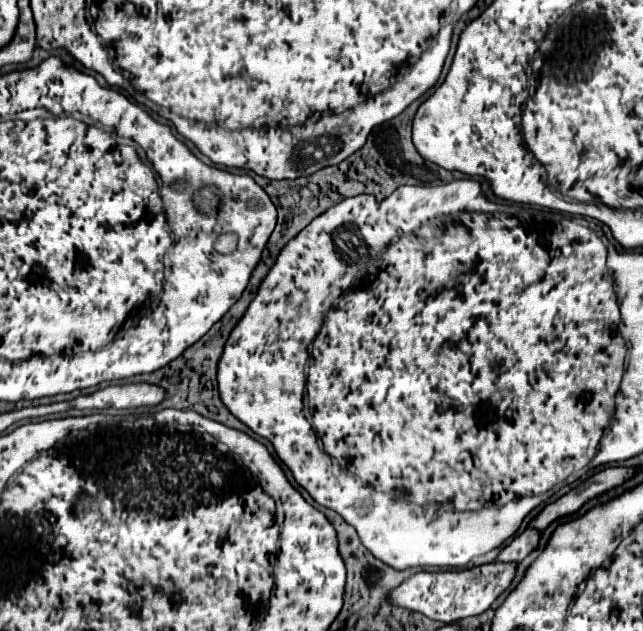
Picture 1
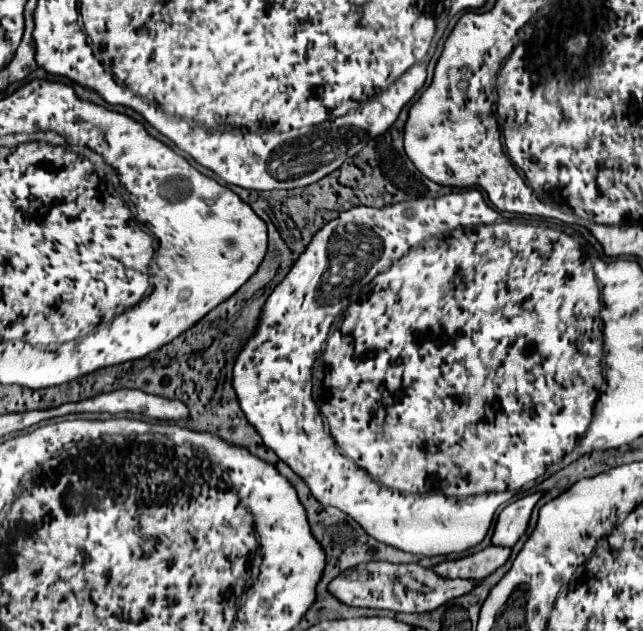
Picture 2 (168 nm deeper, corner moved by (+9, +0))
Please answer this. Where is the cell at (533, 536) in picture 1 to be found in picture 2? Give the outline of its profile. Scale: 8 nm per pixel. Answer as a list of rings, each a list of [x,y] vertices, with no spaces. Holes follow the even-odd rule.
[[[489,545],[477,553],[471,553],[459,559],[441,561],[433,565],[431,569],[439,573],[439,577],[445,577],[445,579],[457,579],[457,577],[459,579],[483,579],[491,575],[497,567],[501,567],[509,559],[509,553],[511,549]]]

